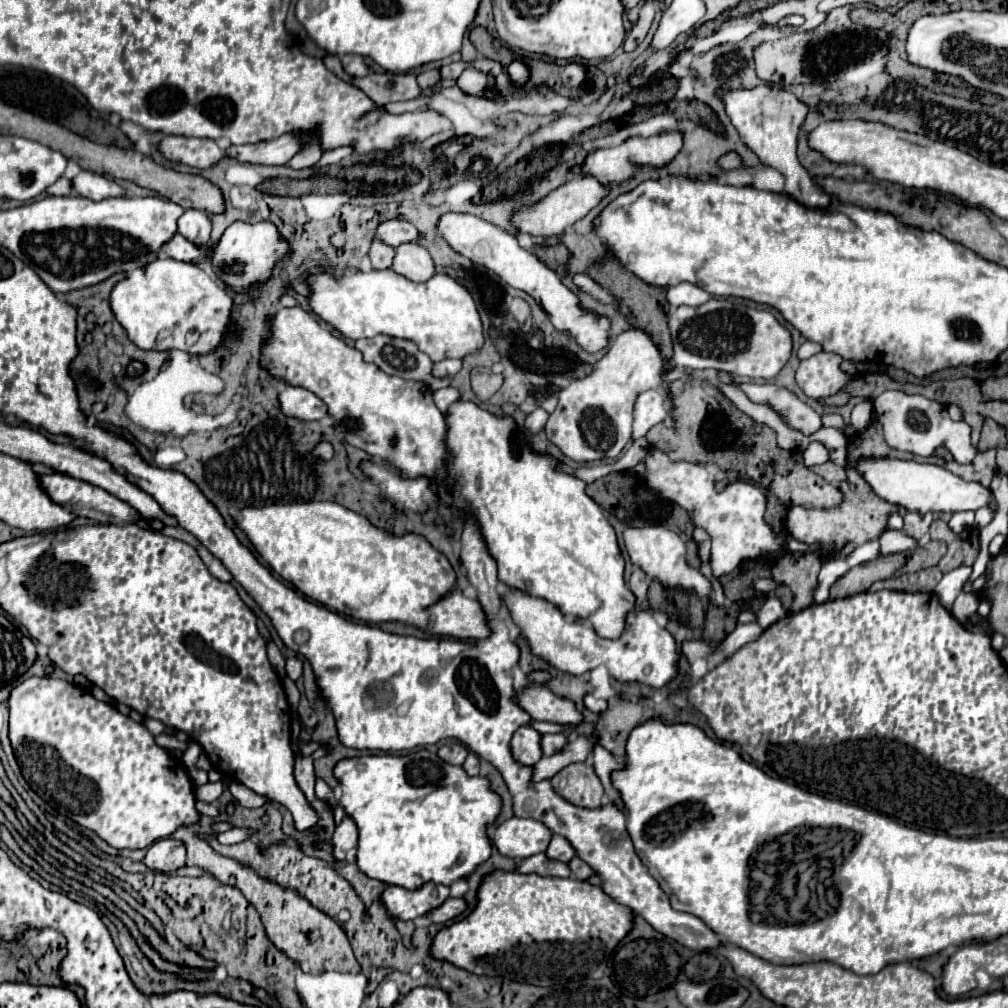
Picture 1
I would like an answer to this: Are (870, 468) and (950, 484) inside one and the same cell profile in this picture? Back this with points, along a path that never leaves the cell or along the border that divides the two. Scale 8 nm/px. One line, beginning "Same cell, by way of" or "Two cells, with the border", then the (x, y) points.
Same cell, by way of (910, 482)

